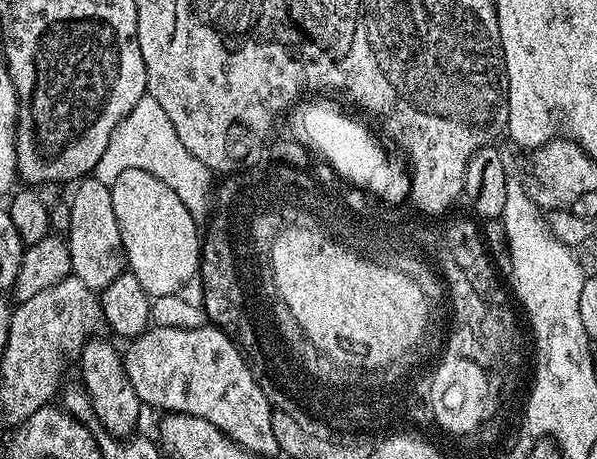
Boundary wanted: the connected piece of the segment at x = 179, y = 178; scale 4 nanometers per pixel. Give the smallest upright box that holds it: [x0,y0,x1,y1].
[95,94,215,222]

